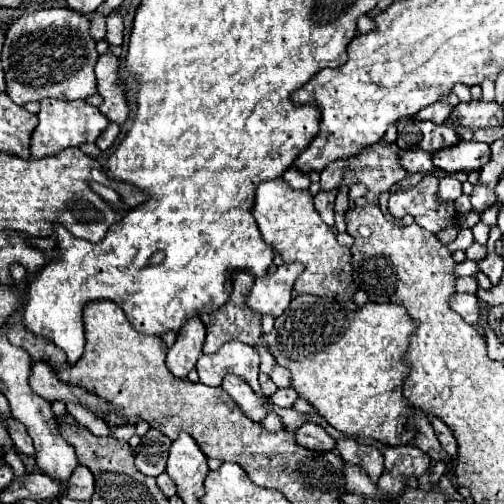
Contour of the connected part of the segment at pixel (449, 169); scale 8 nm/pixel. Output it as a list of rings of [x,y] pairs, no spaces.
[[[464,139],[432,155],[432,163],[436,163],[436,167],[446,173],[478,171],[480,167],[484,167],[484,163],[488,163],[488,159],[490,159],[490,145]]]

